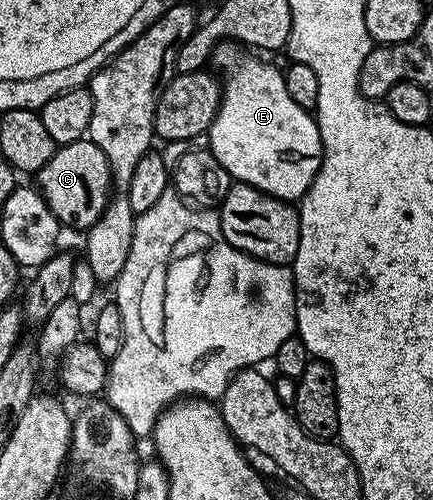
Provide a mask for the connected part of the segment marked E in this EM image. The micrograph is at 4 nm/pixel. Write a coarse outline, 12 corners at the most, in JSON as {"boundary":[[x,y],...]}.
{"boundary":[[215,47],[208,150],[231,180],[298,201],[322,164],[318,121],[282,71]]}

